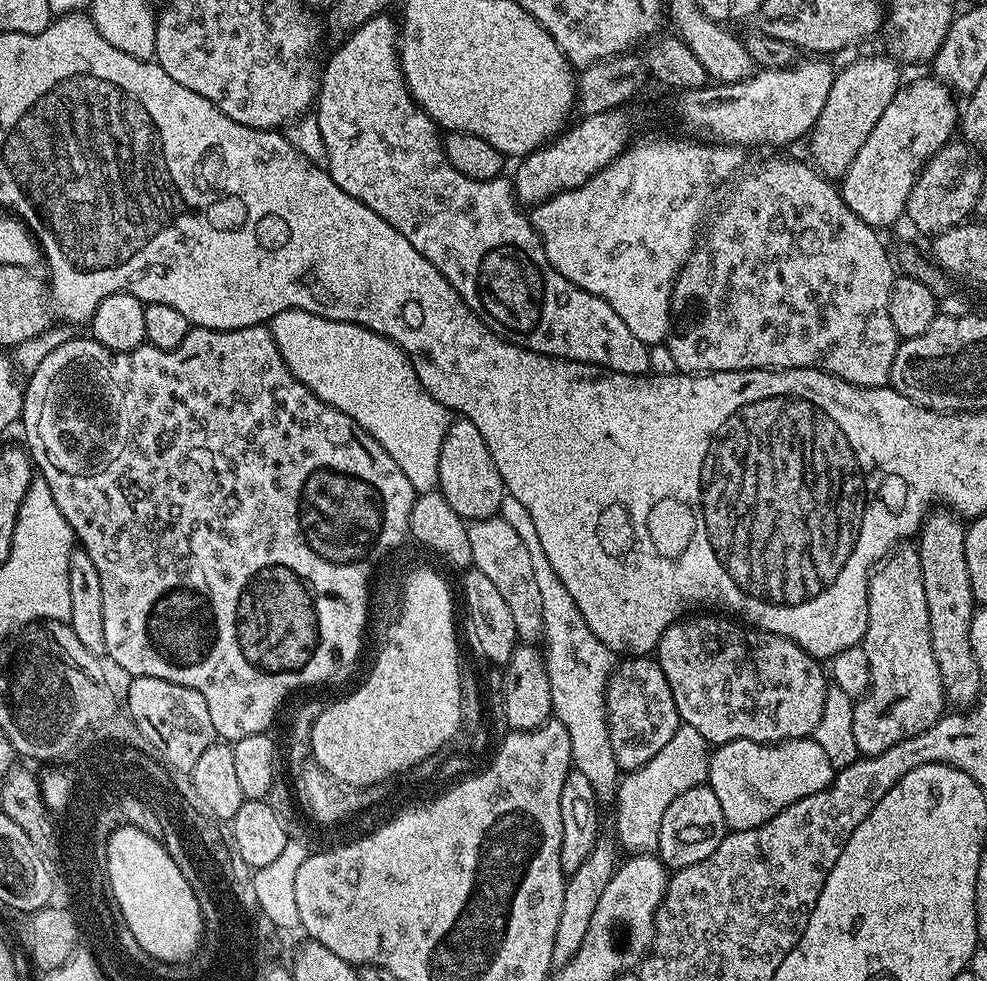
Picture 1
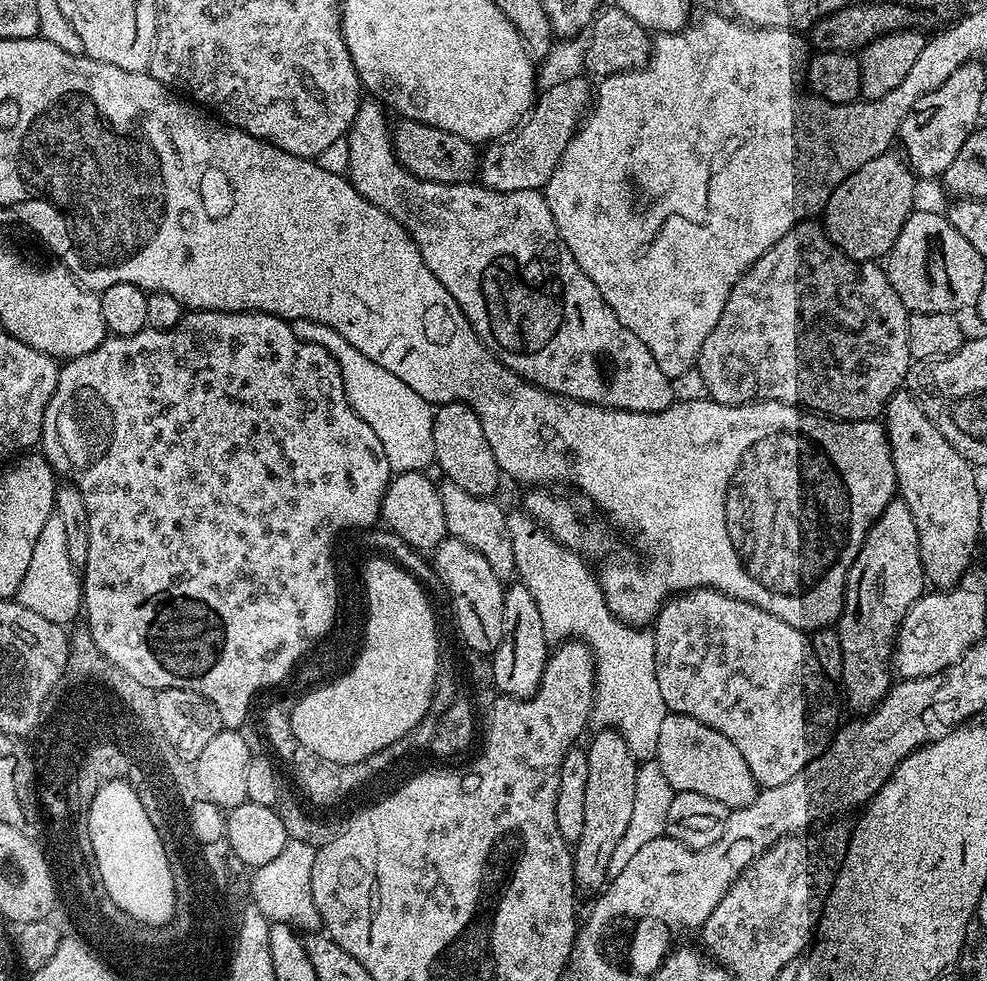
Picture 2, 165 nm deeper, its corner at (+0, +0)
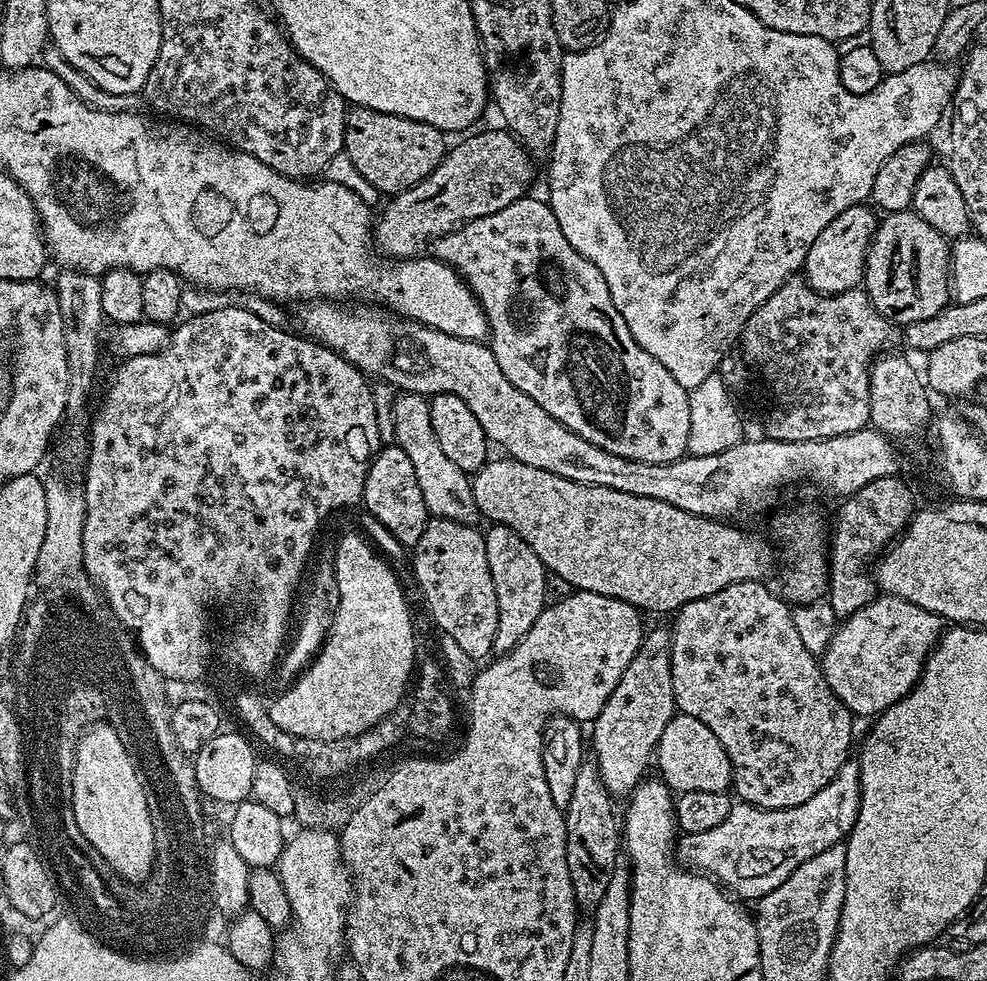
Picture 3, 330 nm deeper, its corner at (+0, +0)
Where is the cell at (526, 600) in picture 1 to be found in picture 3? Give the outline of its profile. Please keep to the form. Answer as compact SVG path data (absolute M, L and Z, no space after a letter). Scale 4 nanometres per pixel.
M400 394L392 402L392 440L401 448L414 465L418 486L422 490L422 502L426 502L429 517L438 520L453 520L475 525L481 519L478 506L474 502L472 481L469 473L458 470L438 442L434 425L430 423L430 406L423 396Z

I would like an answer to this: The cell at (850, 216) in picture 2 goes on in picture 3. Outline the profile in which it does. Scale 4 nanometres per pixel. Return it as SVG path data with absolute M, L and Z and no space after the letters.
M867 203L855 204L850 210L844 210L834 218L834 222L830 222L830 226L826 226L826 230L822 230L822 234L818 234L818 238L814 238L814 246L810 246L804 259L803 279L821 296L837 296L851 288L861 287L868 247L877 223L877 213Z

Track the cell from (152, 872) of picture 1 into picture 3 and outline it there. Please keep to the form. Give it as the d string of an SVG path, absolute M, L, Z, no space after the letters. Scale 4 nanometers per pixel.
M96 728L87 735L87 739L80 746L79 763L73 765L73 778L76 779L76 804L73 808L79 816L80 827L88 834L88 839L100 848L116 869L124 872L125 876L144 876L148 869L148 860L152 850L151 833L149 831L148 816L144 809L142 782L135 772L135 762L126 746L116 740L108 728Z

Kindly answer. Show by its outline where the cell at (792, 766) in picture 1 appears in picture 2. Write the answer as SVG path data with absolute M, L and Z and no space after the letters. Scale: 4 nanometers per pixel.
M680 712L662 718L655 763L659 764L666 782L670 782L673 793L706 794L706 798L714 798L714 802L722 802L730 810L745 808L756 800L758 785L754 774L750 774L750 766L746 766L746 758L738 754L738 746L718 734L718 730L710 730L710 726Z

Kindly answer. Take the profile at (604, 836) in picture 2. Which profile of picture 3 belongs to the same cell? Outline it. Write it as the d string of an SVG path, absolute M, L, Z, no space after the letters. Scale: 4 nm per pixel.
M667 627L656 628L645 635L638 654L626 666L626 674L614 686L614 694L606 698L606 706L591 721L590 752L596 761L596 769L613 798L626 798L645 777L644 772L654 760L656 743L662 738L662 730L677 715L674 686L670 678L670 646L672 634Z

